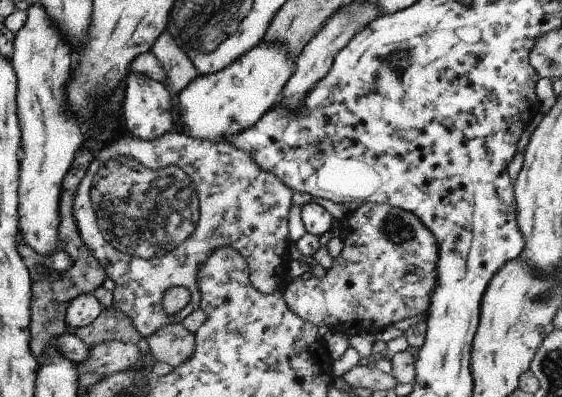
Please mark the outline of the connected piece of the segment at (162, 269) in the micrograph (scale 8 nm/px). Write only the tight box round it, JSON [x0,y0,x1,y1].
[71,128,294,340]

